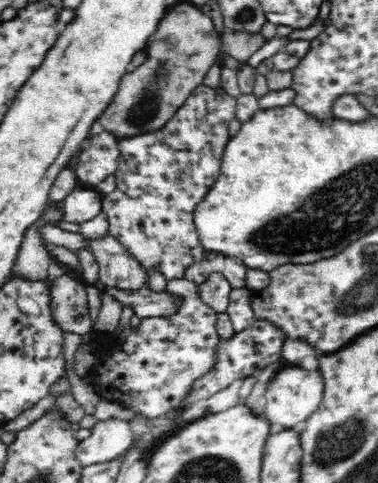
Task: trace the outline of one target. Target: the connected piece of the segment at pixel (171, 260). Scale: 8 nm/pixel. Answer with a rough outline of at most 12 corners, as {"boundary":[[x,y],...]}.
{"boundary":[[196,86],[119,139],[109,234],[146,272],[205,258],[194,208],[220,175],[236,99]]}

